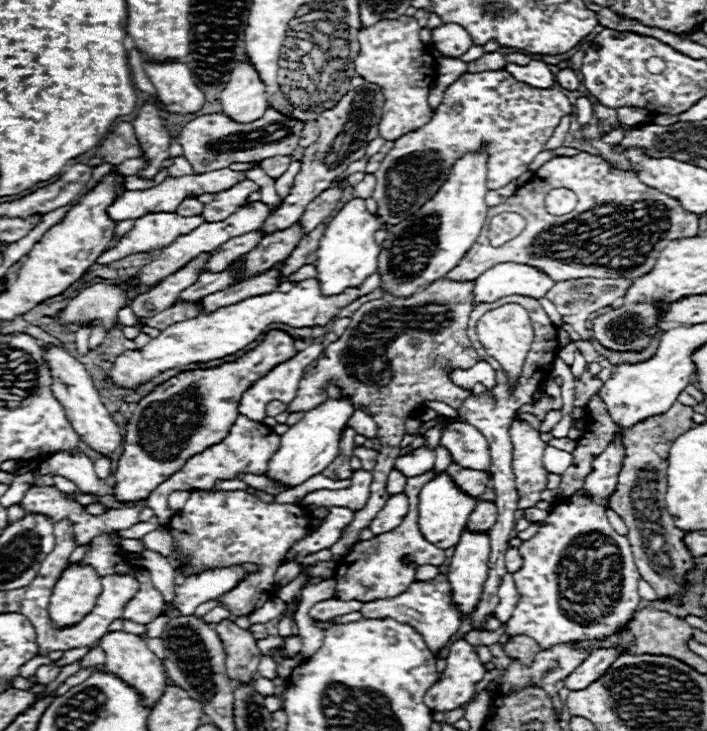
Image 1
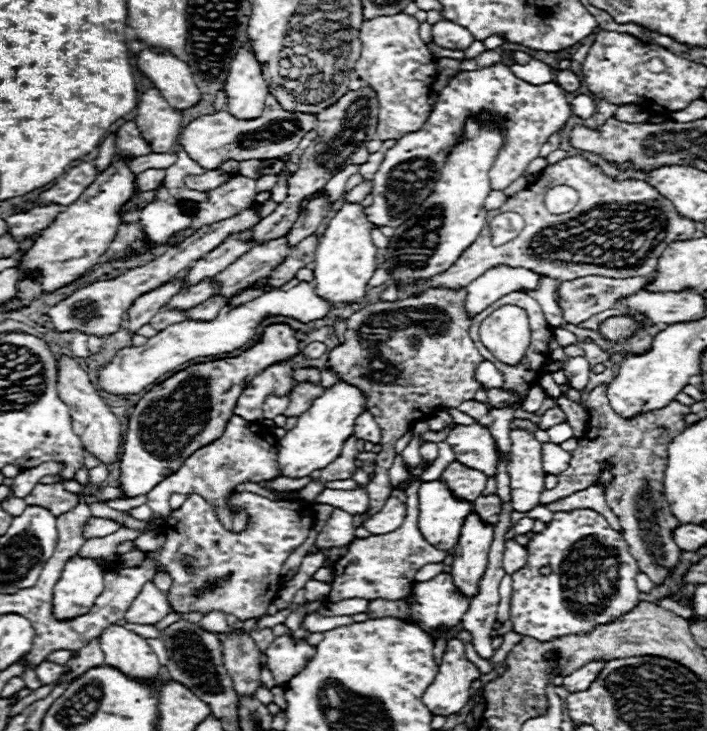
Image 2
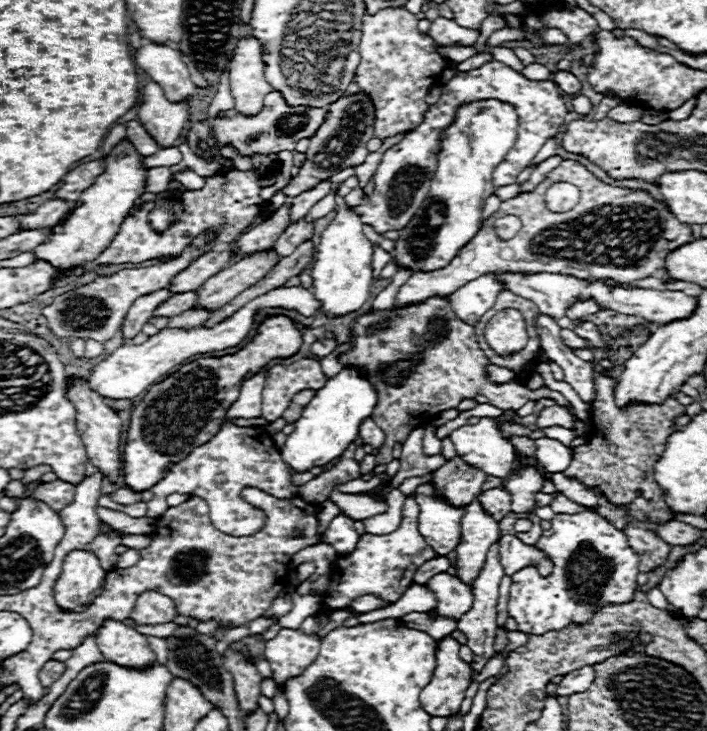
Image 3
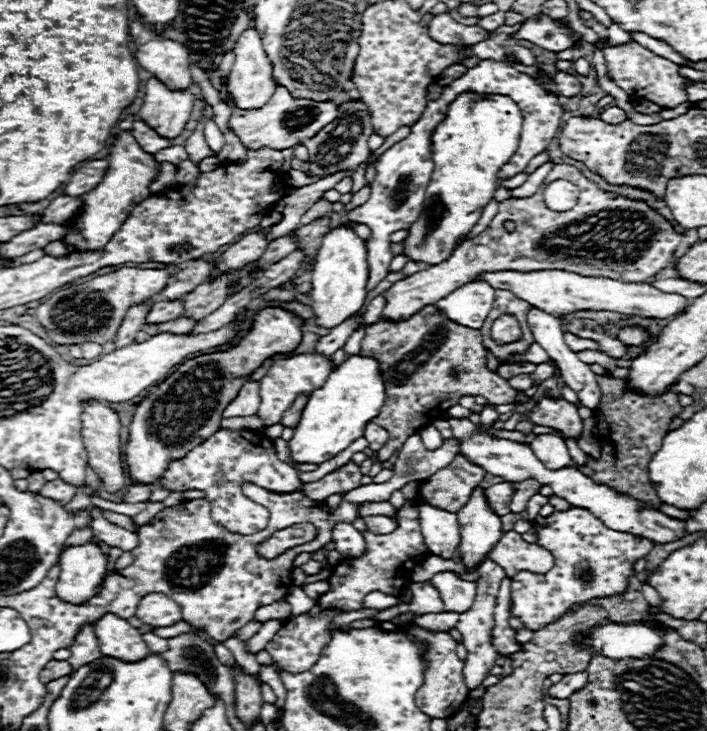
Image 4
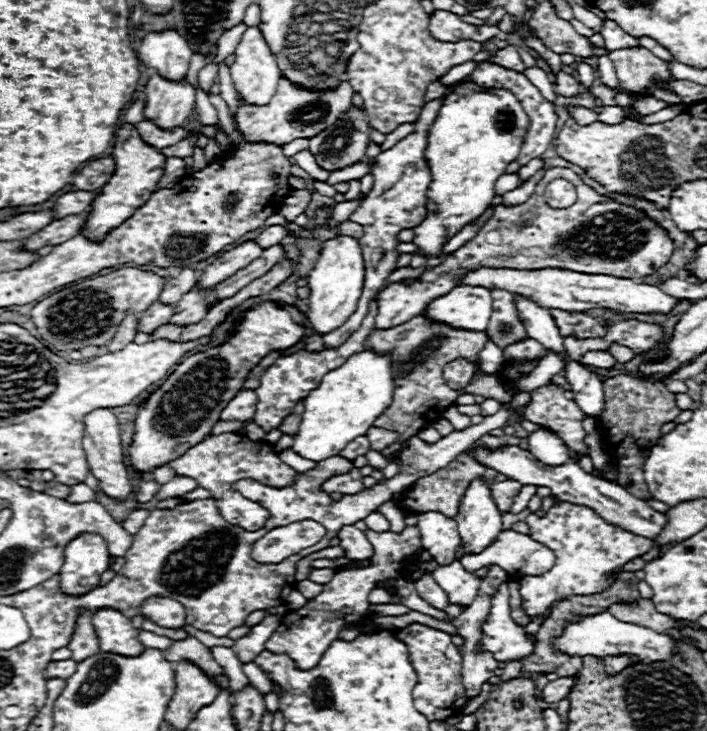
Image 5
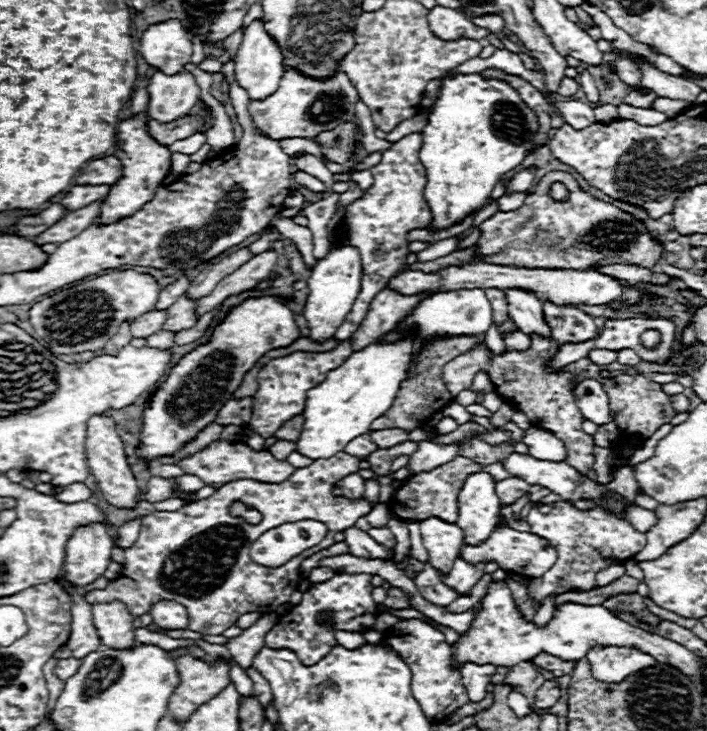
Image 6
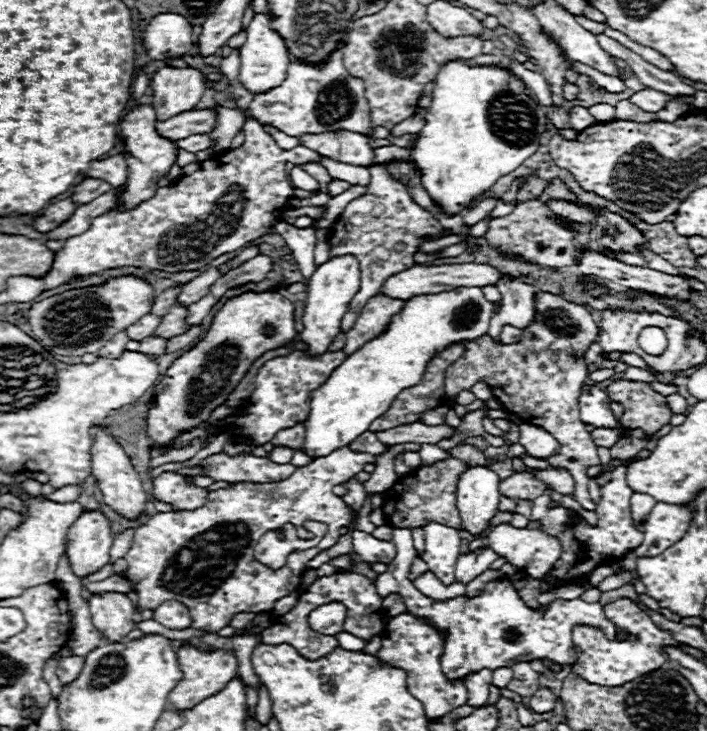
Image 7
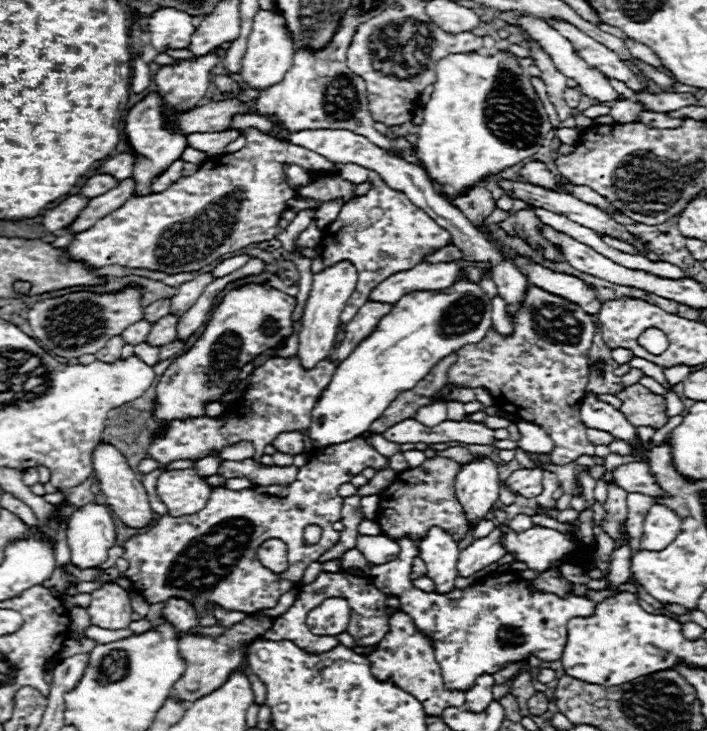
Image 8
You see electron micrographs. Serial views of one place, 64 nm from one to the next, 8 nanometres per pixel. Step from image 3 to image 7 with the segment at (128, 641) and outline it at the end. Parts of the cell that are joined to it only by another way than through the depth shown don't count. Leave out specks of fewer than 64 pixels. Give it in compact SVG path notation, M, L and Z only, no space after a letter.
M106 592L102 596L92 596L88 604L94 626L108 642L122 642L126 634L136 628L132 620L132 602L124 594Z

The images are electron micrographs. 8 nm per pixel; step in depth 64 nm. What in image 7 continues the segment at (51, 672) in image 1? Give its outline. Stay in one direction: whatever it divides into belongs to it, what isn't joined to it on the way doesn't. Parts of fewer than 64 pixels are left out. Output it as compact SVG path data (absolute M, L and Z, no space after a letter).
M66 656L58 660L58 668L56 668L56 676L62 684L72 682L74 678L78 678L80 670L84 666L84 656Z

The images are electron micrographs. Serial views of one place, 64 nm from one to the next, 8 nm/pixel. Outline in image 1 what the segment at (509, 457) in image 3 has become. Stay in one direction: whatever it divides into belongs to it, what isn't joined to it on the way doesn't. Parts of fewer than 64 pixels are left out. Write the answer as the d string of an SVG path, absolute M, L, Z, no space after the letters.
M450 422L448 428L442 430L442 446L450 452L452 462L472 468L472 470L488 470L490 468L490 450L488 442L478 432L478 428L464 422Z

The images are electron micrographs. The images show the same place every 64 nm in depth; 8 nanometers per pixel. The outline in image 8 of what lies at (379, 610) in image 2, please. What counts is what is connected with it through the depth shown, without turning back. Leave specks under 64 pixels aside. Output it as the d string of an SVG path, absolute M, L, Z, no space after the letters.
M496 528L490 536L474 540L468 548L464 548L458 558L458 566L456 566L458 574L462 578L468 578L468 576L484 570L492 562L498 562L506 554L506 550L500 546L500 536L502 536L502 532Z

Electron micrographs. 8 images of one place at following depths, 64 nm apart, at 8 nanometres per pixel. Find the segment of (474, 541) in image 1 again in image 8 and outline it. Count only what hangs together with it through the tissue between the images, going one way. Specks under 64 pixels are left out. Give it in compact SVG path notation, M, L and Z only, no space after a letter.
M478 458L476 462L462 466L456 474L456 498L462 504L470 524L486 518L498 500L500 484L496 464L488 458Z

